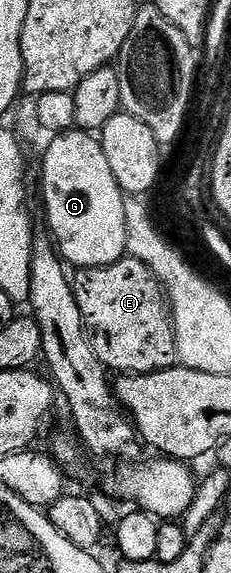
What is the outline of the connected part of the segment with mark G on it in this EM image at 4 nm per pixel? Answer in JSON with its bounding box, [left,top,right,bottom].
[43,129,127,269]

